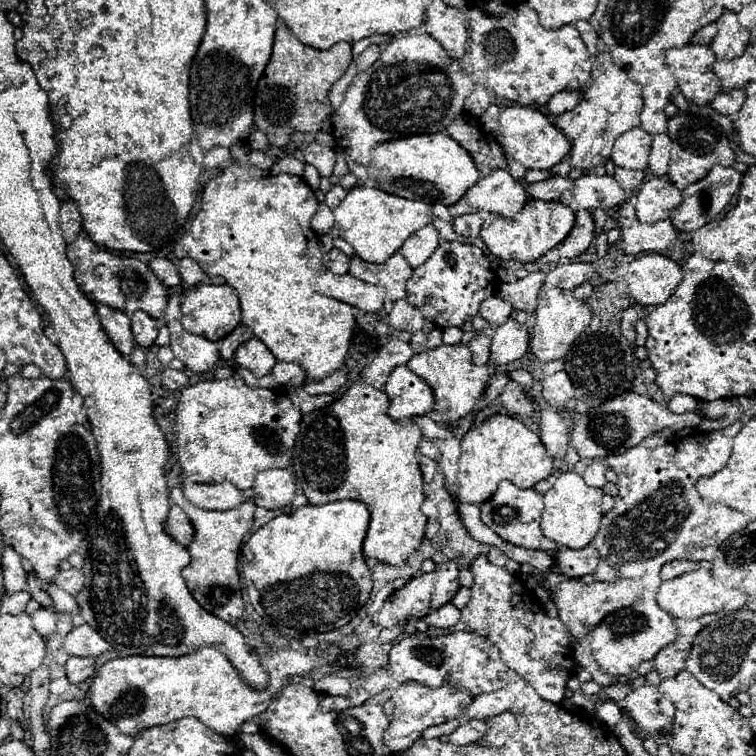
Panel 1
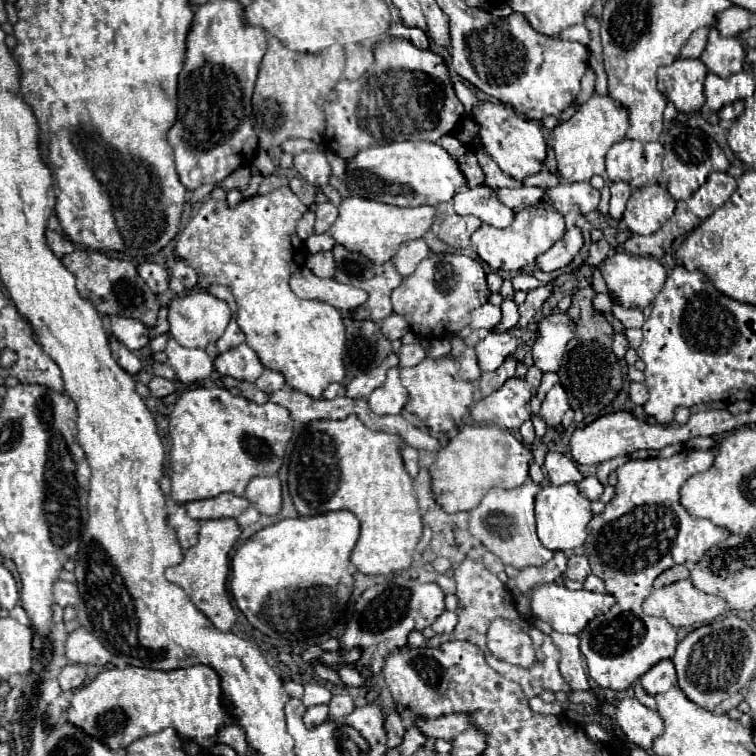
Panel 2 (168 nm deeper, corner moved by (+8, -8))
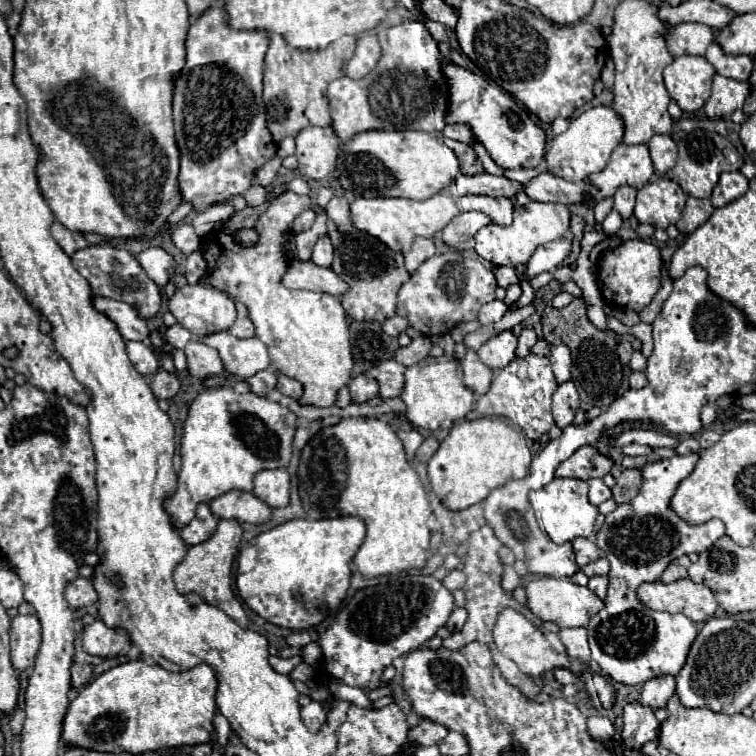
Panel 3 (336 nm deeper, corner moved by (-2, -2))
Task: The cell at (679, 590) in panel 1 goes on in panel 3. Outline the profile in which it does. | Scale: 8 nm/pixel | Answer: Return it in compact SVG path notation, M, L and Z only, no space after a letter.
M680 579L668 585L662 581L642 583L636 589L636 597L654 611L684 613L694 623L710 619L718 609L712 591L690 579Z

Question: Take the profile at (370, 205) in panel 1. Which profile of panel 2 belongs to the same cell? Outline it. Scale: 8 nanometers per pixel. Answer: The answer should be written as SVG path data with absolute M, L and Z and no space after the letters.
M348 197L340 203L340 215L330 227L330 235L336 239L338 245L346 247L348 251L368 257L374 265L382 265L394 257L396 249L402 243L424 237L424 233L432 227L434 215L436 215L436 207L430 205L394 207L364 197Z

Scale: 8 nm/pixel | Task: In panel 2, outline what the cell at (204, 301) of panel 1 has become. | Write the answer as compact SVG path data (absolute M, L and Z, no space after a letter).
M198 291L198 293L190 293L186 297L176 297L170 303L170 311L168 311L170 335L184 347L206 349L208 345L214 345L222 337L230 319L232 319L232 311L230 311L228 303L210 295L208 291Z

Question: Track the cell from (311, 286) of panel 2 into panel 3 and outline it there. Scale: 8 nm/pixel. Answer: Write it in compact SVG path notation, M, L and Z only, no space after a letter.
M312 261L290 263L286 275L282 277L282 285L288 289L322 291L336 297L340 297L346 291L346 283L332 269L318 267Z

